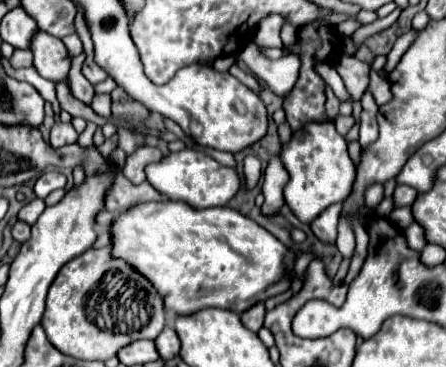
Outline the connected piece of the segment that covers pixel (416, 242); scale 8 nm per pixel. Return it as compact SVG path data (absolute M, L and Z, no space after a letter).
M413 221L413 223L405 229L405 237L407 237L407 243L409 243L409 247L411 247L411 249L421 251L421 249L427 245L425 229L423 229L417 221Z

